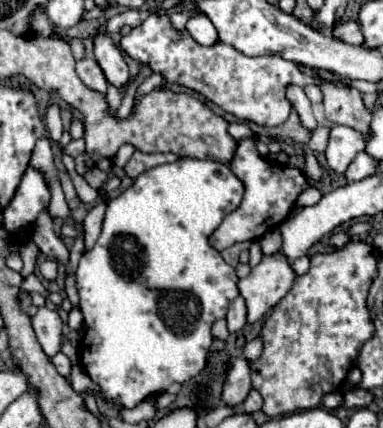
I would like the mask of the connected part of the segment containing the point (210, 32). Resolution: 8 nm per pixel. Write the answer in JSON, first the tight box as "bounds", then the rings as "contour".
{"bounds":[186,16,218,46],"contour":[[[194,16],[188,20],[186,30],[190,32],[190,36],[200,42],[202,46],[212,46],[218,42],[218,30],[214,28],[214,24],[210,22],[208,16]]]}

